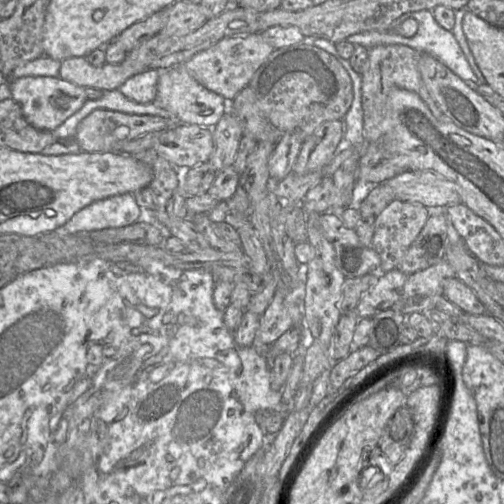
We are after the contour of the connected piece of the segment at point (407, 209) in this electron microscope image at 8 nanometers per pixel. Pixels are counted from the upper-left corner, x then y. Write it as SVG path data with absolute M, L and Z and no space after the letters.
M394 200L376 216L371 246L380 256L377 273L397 268L430 217L423 205Z

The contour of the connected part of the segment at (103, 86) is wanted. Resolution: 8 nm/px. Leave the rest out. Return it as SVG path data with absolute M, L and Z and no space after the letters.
M71 57L61 61L59 77L83 88L97 88L104 92L118 89L130 77L148 68L141 63L92 66L85 57Z

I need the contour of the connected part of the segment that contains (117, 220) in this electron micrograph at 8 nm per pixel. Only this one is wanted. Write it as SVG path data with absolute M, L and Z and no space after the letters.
M124 193L97 200L76 212L64 225L54 231L77 234L108 228L129 226L138 221L142 216L143 209L137 204L133 193Z

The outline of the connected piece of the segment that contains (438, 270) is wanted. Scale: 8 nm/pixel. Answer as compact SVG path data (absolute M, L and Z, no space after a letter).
M446 259L409 275L397 301L391 308L404 315L425 312L433 308L437 298L443 295L444 280L455 277L455 271Z

